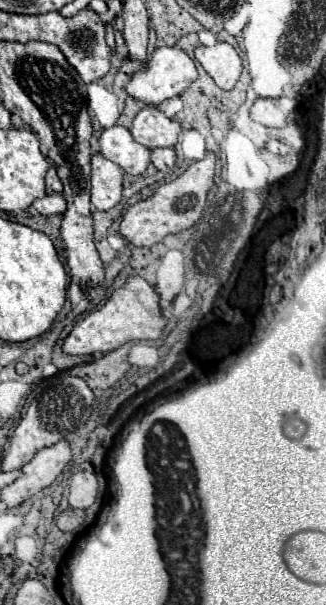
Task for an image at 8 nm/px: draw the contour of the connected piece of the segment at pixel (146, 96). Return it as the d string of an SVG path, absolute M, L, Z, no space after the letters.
M157 48L153 52L151 60L145 64L145 68L131 74L125 90L131 98L157 106L163 100L181 94L195 78L197 78L197 68L195 68L193 60L183 50L179 50L179 48Z

